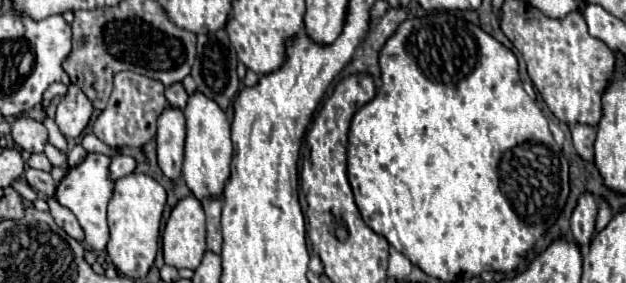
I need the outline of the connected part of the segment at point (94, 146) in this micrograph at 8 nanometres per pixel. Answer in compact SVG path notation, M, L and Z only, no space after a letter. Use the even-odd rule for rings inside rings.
M85 134L81 146L83 146L87 152L101 152L101 154L107 154L107 156L113 156L113 154L115 154L115 150L109 148L109 146L105 146L95 134Z

